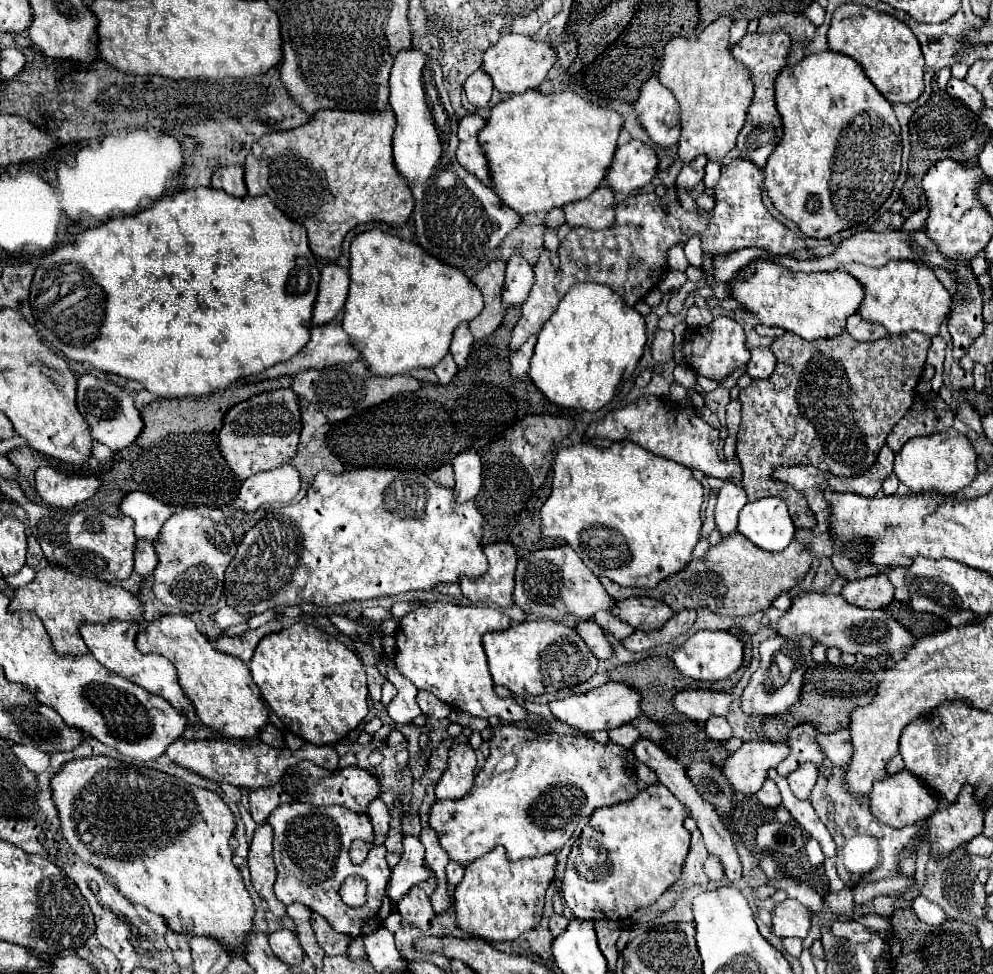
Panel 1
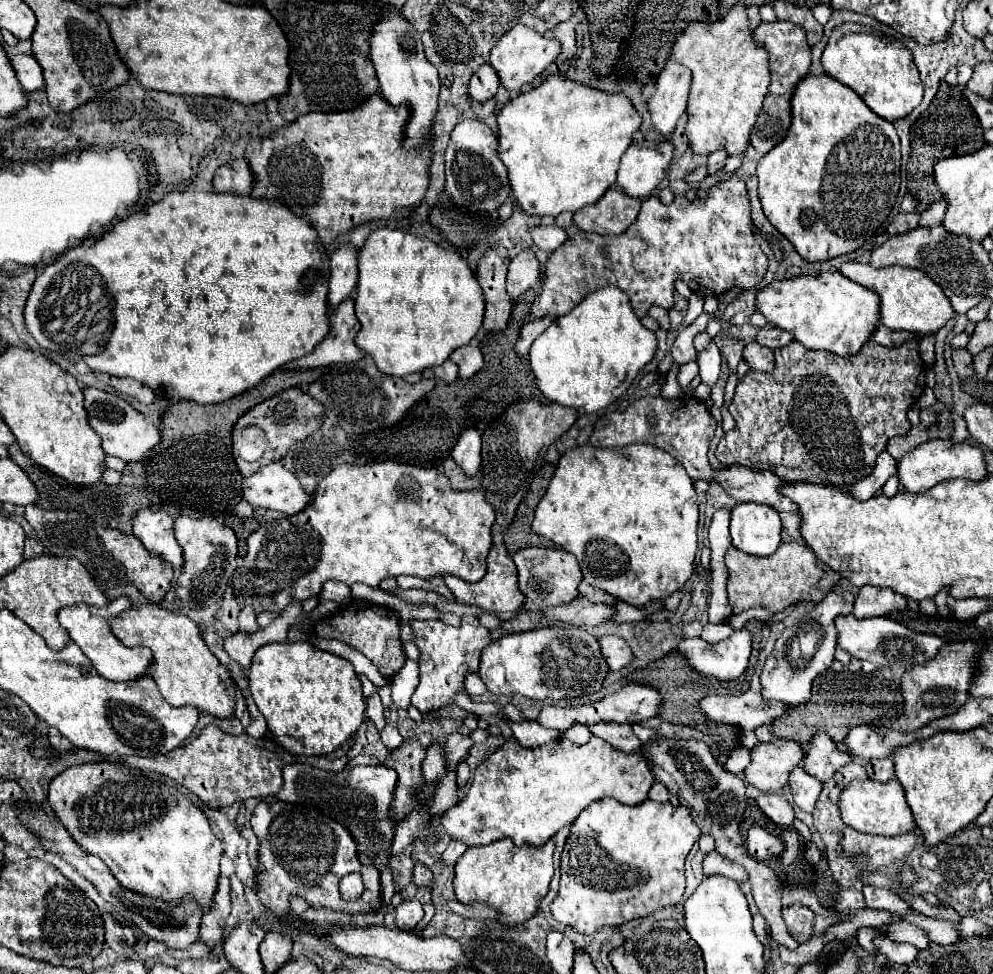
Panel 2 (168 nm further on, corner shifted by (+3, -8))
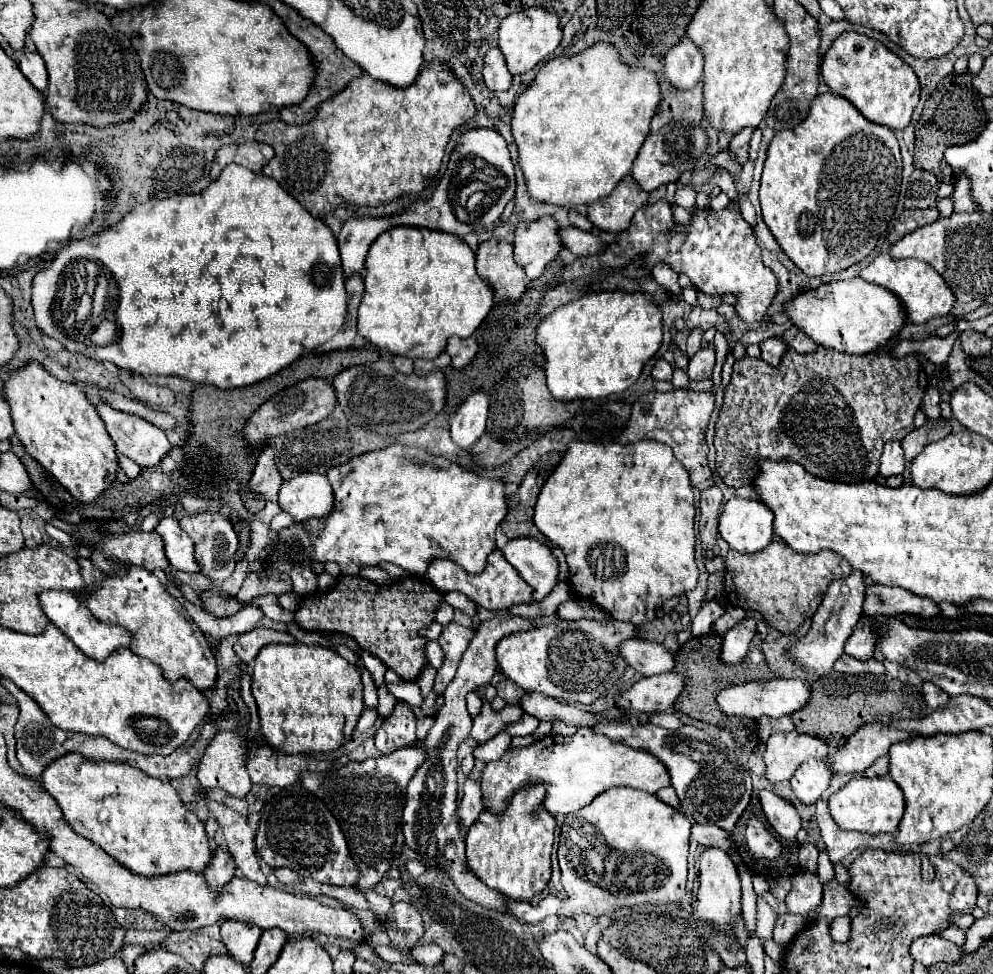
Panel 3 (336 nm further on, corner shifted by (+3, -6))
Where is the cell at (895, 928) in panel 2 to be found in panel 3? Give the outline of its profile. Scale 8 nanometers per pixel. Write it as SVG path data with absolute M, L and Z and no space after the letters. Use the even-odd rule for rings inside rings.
M949 927L949 929L945 929L943 933L939 933L943 939L949 939L949 941L953 941L953 943L957 943L957 945L963 945L963 941L965 941L965 931L963 929L957 929L957 927Z

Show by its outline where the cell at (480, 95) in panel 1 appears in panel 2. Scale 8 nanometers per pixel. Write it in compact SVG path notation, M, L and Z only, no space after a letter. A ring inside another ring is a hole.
M485 63L481 69L477 69L473 73L473 77L469 79L469 99L477 101L477 103L489 101L497 89L499 89L499 79L497 79L497 73L493 71L493 67L489 67L489 63Z

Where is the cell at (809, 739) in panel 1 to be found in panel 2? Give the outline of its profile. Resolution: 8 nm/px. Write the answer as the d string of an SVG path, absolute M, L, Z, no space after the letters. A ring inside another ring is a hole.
M815 733L805 749L801 767L805 769L805 773L817 777L819 781L827 781L839 767L851 761L853 757L841 745L833 743L827 733Z

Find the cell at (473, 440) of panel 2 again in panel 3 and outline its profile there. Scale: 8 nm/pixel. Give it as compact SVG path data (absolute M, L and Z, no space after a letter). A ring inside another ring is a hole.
M485 391L471 393L451 419L451 439L463 449L471 449L485 433L487 411L489 401L485 401Z

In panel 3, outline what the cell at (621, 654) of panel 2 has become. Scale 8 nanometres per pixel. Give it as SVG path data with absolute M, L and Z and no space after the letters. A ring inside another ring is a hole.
M643 639L623 641L621 655L641 675L659 675L659 673L673 671L675 667L673 651L653 641L643 641Z

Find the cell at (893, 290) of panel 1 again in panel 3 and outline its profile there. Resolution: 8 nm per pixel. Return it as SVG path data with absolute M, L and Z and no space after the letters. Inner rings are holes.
M881 253L871 265L861 269L859 277L893 291L901 299L909 323L925 323L931 317L943 317L955 303L955 295L943 277L929 263L917 259L893 259L889 253Z

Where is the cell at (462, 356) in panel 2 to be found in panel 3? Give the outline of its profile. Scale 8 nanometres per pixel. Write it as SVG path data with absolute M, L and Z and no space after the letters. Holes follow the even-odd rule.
M449 337L447 345L445 345L445 351L451 355L451 365L455 369L461 369L467 363L471 363L471 359L475 357L475 353L477 353L477 341L475 341L475 337L469 337L469 339Z

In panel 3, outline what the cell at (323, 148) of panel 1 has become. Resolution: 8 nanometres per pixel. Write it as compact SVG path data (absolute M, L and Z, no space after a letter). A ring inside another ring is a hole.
M433 61L421 67L417 81L405 89L393 89L369 75L353 79L341 93L319 107L317 117L305 125L285 125L269 121L257 129L255 139L275 149L275 157L261 171L273 177L289 195L293 195L313 217L323 219L325 213L341 204L376 207L405 193L419 193L429 187L441 169L445 145L455 129L477 115L475 101L457 77L451 77L445 61Z

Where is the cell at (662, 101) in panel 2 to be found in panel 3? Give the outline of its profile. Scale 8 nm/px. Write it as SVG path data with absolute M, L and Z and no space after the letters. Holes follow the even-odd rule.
M683 37L665 55L665 75L677 89L693 89L703 73L703 53Z

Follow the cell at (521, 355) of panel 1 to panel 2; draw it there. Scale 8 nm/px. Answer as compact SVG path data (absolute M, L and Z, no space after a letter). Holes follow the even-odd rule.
M545 317L545 319L531 319L531 321L527 321L527 323L523 325L521 335L519 335L519 341L517 341L517 345L515 345L517 357L527 359L527 357L529 357L527 353L529 353L531 343L533 343L553 321L555 321L555 317Z

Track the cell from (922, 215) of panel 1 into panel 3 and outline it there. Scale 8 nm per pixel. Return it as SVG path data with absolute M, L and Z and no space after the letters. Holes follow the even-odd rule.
M961 177L955 183L955 193L951 195L953 203L955 203L955 213L963 213L963 211L975 211L977 205L973 205L973 199L969 197L969 177Z

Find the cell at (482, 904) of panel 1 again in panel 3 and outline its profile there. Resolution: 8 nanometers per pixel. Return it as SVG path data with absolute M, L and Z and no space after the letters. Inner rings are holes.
M535 785L517 789L509 799L505 813L481 811L477 825L469 829L467 841L467 865L469 869L491 889L501 891L513 901L531 901L539 895L551 879L551 845L555 819L543 807L545 787Z

